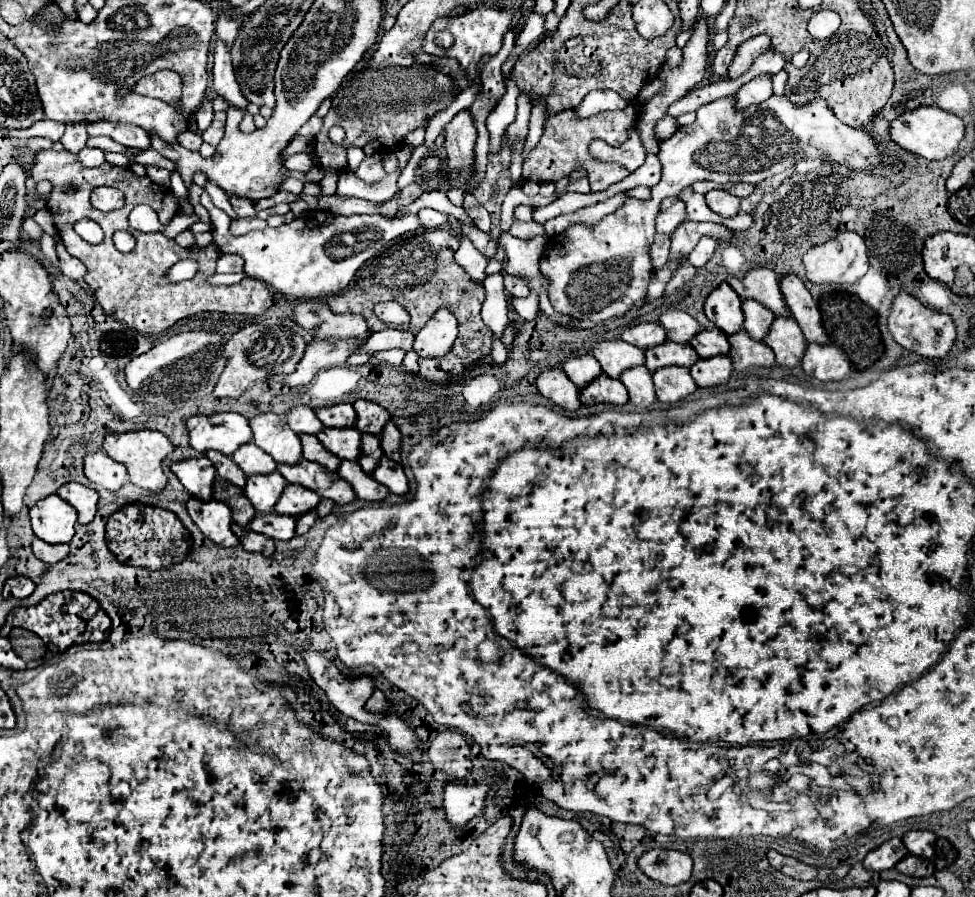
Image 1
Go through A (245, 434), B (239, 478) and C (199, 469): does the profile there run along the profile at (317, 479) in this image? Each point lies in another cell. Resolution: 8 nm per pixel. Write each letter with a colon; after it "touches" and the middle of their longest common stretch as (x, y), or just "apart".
A: apart
B: apart
C: apart

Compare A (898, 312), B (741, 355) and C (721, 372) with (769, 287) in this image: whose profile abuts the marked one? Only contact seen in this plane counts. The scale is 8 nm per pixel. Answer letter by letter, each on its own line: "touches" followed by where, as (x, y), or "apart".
A: apart
B: apart
C: apart

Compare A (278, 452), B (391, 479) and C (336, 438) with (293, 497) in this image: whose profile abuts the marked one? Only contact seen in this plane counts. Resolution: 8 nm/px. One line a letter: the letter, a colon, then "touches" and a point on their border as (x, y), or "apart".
A: apart
B: apart
C: apart

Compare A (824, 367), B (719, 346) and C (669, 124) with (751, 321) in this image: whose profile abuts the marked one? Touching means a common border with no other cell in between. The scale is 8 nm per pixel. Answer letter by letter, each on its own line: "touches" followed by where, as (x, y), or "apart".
A: apart
B: apart
C: apart

